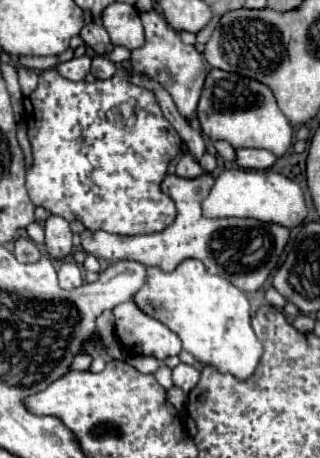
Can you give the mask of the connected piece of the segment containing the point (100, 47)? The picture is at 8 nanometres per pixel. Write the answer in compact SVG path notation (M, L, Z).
M87 24L87 26L83 26L81 38L83 38L83 42L85 42L87 46L91 46L91 48L95 50L95 54L99 54L99 56L105 56L105 54L109 54L109 52L113 50L113 44L111 44L111 40L109 40L107 30L105 30L103 26L99 26L99 24Z

